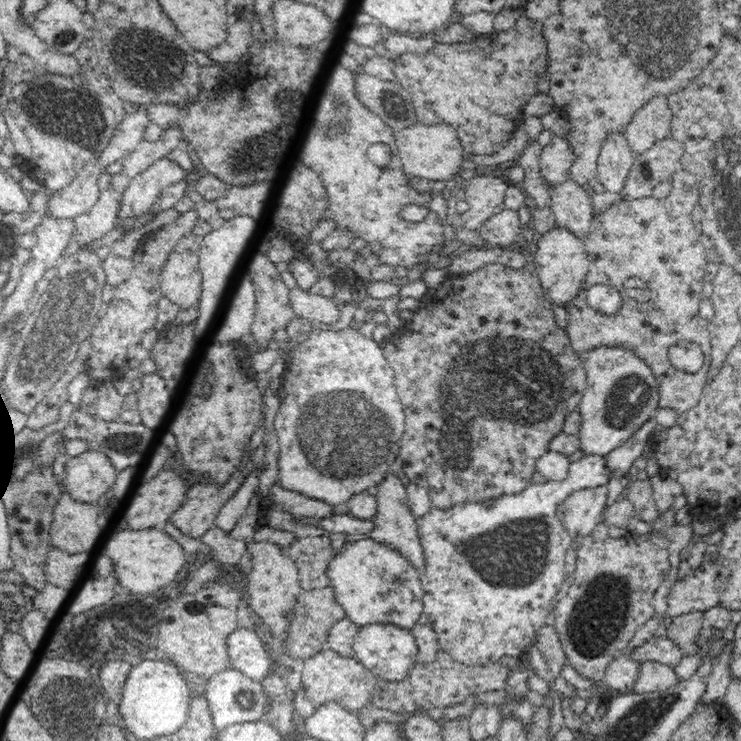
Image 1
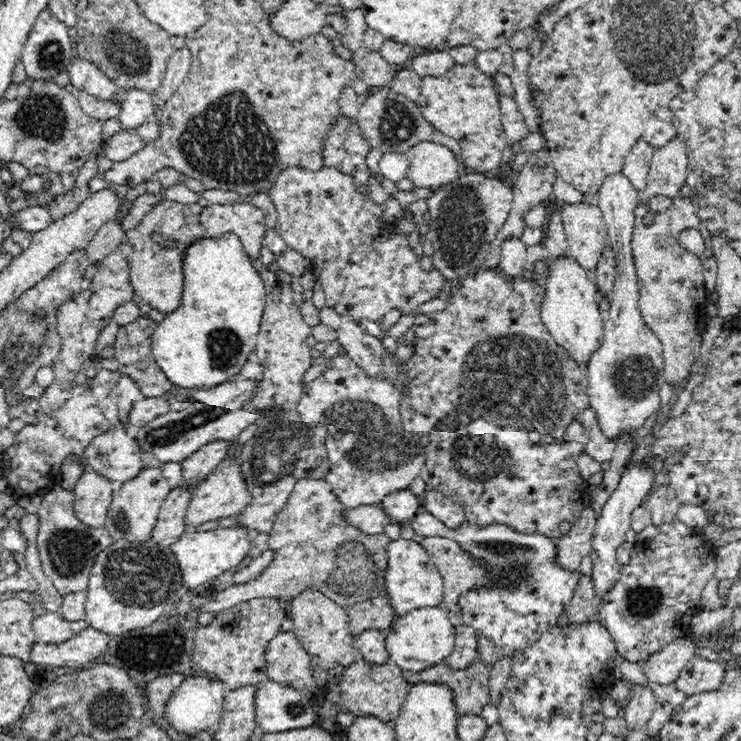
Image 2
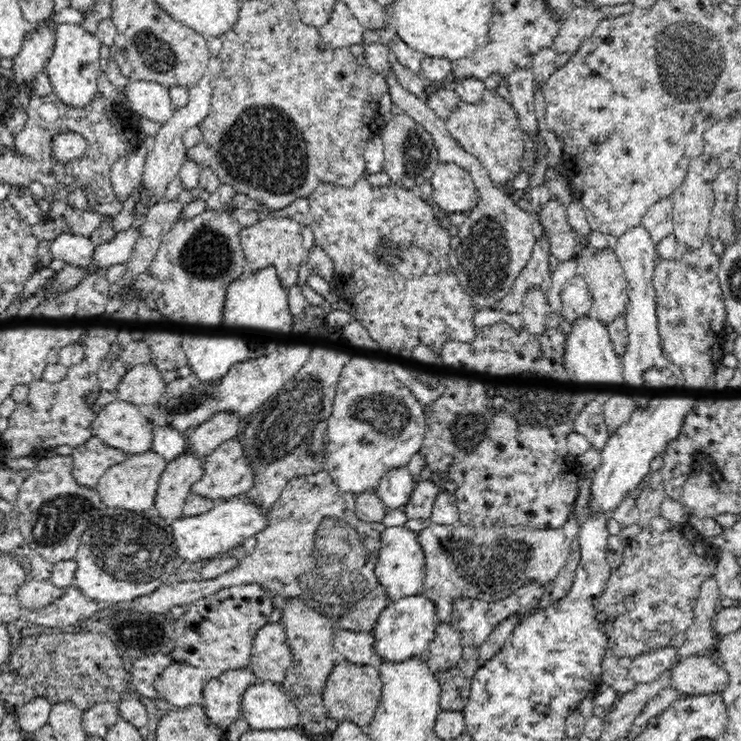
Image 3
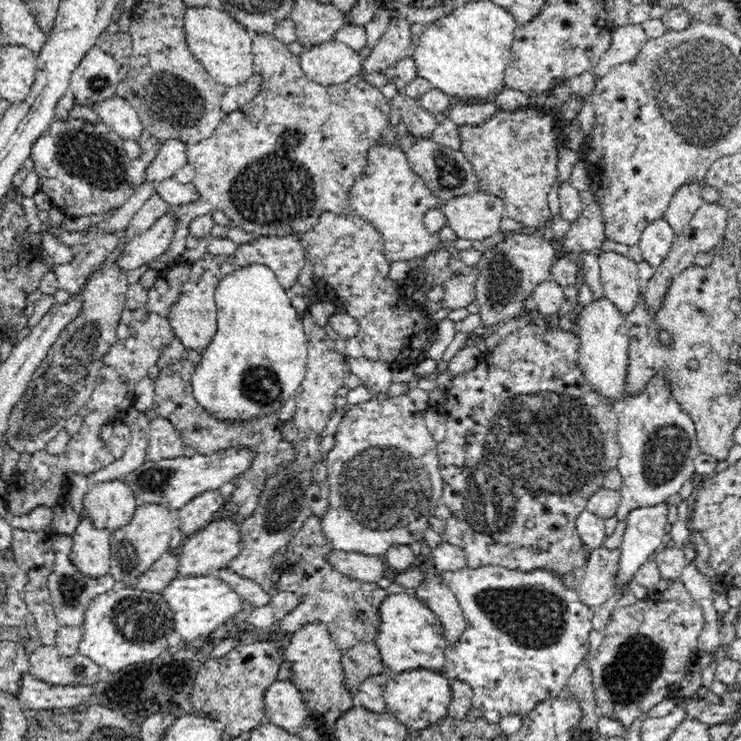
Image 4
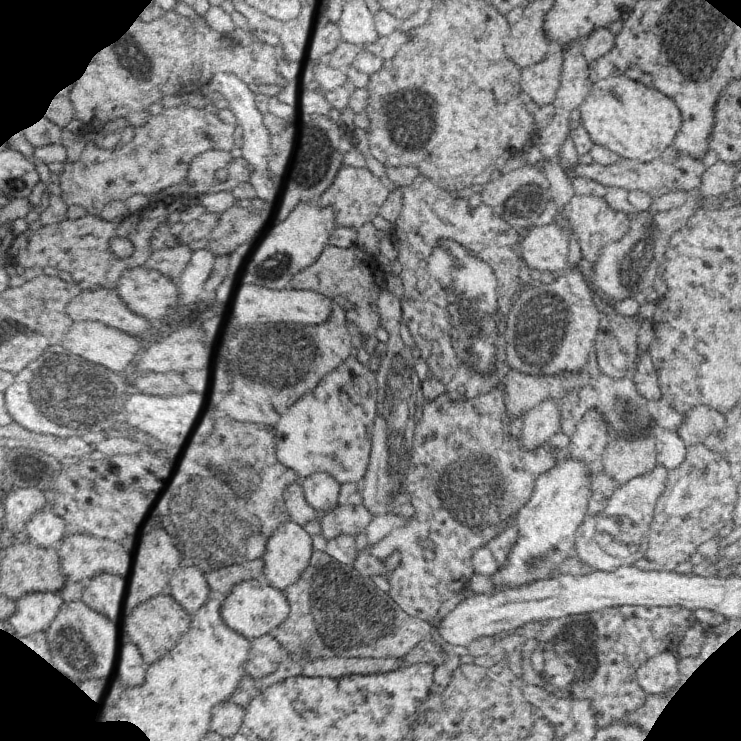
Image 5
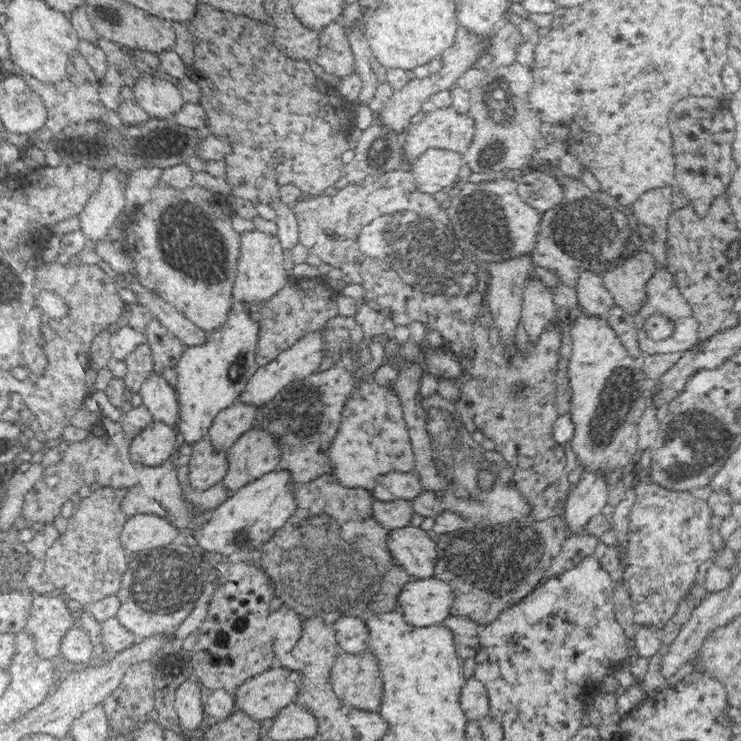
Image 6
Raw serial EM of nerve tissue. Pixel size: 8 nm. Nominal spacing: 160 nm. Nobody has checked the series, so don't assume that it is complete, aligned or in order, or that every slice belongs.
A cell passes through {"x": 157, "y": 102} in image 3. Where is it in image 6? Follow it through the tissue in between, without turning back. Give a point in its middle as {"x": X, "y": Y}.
{"x": 157, "y": 97}

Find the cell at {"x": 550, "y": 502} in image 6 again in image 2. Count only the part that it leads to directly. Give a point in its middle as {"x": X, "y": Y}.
{"x": 490, "y": 393}

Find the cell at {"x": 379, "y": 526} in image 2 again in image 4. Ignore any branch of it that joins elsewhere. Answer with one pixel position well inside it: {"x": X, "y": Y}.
{"x": 370, "y": 569}

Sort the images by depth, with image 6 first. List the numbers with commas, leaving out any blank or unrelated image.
6, 5, 3, 2, 4, 1

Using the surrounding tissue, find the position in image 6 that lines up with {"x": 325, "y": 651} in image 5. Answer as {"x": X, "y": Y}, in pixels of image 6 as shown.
{"x": 497, "y": 596}

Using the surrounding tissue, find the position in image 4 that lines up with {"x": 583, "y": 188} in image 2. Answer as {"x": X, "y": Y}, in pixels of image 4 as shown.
{"x": 628, "y": 247}

